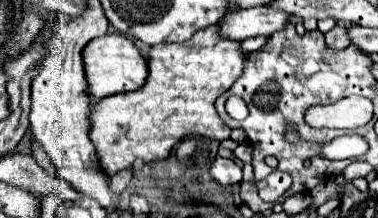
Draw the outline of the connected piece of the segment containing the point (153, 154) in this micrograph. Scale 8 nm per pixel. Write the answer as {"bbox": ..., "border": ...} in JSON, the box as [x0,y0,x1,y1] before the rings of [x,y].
{"bbox":[89,25,245,177],"border":[[[215,25],[197,31],[189,41],[177,45],[153,45],[147,57],[149,75],[143,87],[131,93],[109,95],[89,105],[89,139],[95,145],[101,171],[113,177],[117,171],[133,167],[137,159],[143,163],[163,161],[189,135],[217,141],[229,139],[231,129],[219,117],[215,101],[239,79],[243,59],[245,53],[241,53],[239,43],[221,39]]]}

